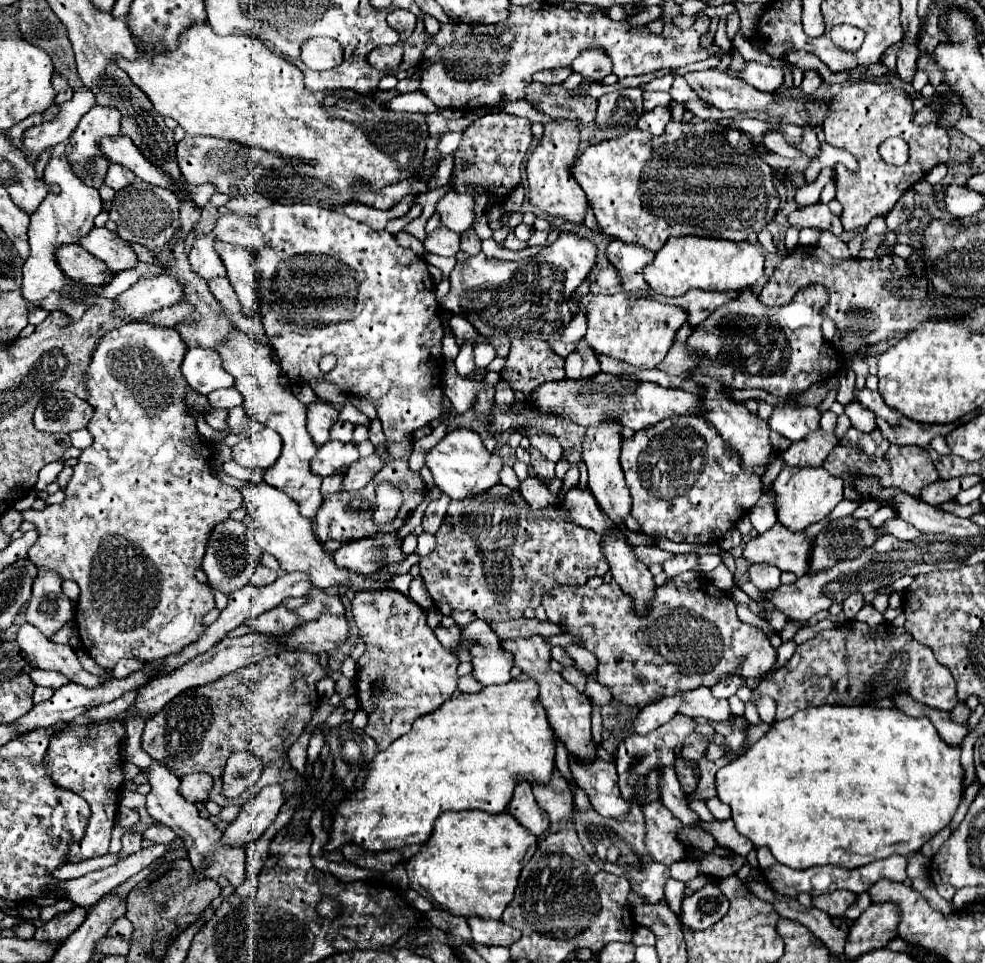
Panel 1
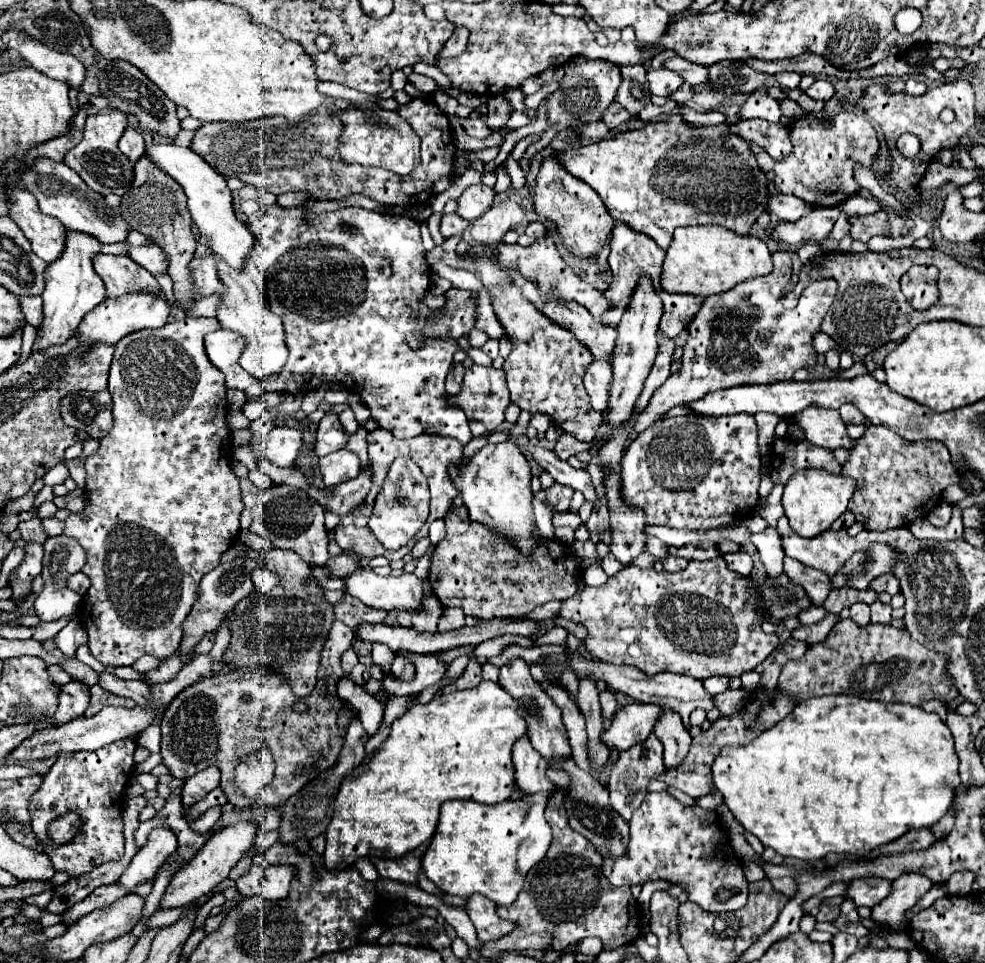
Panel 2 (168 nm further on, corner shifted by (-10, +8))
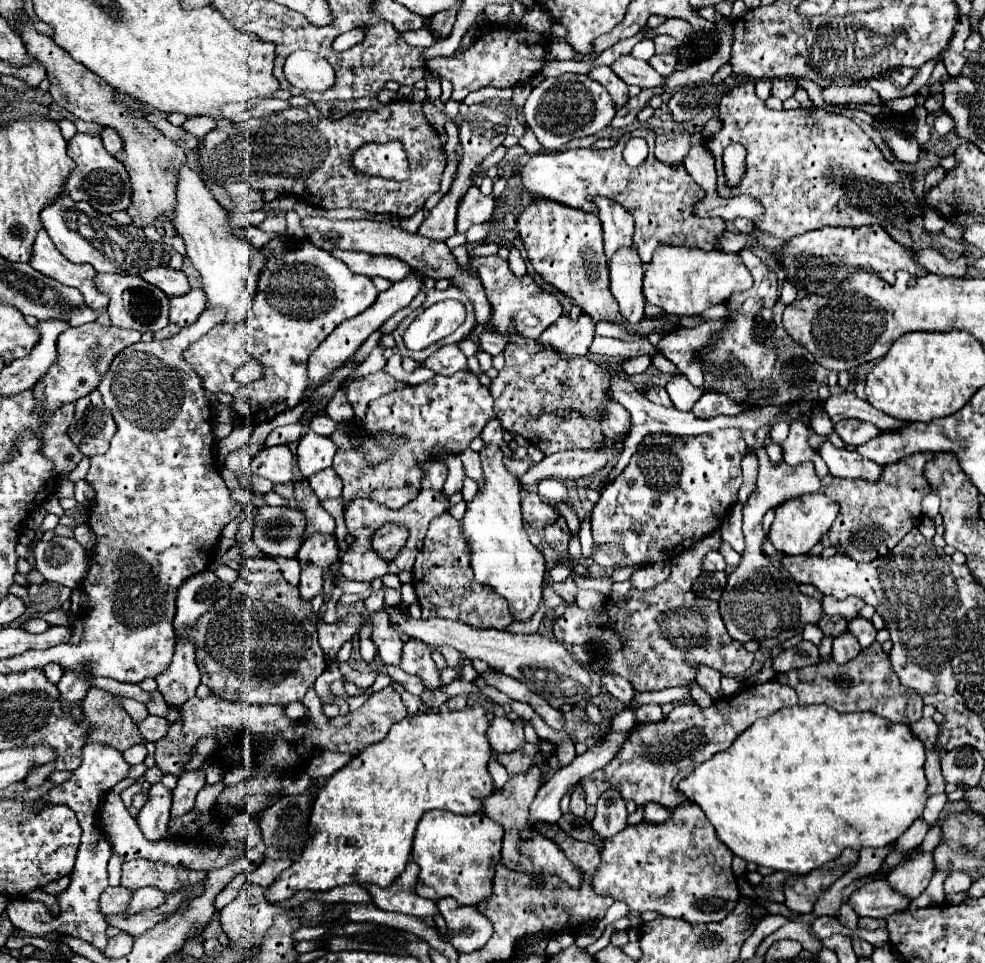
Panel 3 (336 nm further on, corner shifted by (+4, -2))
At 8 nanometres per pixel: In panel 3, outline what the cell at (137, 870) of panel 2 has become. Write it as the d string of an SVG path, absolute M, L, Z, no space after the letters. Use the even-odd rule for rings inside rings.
M161 783L151 785L149 801L139 811L137 823L149 841L161 841L167 835L169 825L169 809L171 809L171 791L167 791Z

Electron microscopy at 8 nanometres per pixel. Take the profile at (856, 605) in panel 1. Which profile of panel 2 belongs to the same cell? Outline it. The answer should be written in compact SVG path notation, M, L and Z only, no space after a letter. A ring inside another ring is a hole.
M855 603L855 605L851 605L851 619L859 625L859 627L863 627L863 625L869 625L869 605L865 605L865 603Z

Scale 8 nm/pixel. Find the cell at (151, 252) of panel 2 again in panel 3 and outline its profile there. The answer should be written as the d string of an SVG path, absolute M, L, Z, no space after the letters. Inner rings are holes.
M151 267L139 273L141 279L145 279L147 283L155 285L157 289L161 289L167 297L177 297L177 295L185 295L189 291L189 281L183 275L183 271L175 271L169 267Z

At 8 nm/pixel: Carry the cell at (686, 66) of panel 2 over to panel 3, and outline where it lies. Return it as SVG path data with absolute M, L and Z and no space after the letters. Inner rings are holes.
M621 55L613 65L611 69L627 83L627 85L637 85L639 89L663 89L665 87L665 79L663 75L659 75L651 65L649 61L641 61L641 59L635 59L631 55Z

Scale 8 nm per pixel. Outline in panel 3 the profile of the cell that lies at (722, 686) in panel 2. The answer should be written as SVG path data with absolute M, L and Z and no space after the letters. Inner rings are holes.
M673 687L673 689L663 689L663 691L655 691L655 693L635 693L635 701L637 703L687 703L691 699L691 691L687 687Z

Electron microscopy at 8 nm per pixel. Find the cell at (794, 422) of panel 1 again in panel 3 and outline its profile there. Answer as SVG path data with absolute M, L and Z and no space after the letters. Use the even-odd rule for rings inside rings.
M827 439L819 445L817 451L823 457L823 461L827 463L831 475L835 475L835 477L851 477L851 479L861 477L861 479L875 481L875 479L879 479L879 475L883 471L883 465L877 465L877 463L865 459L857 451L839 449Z

